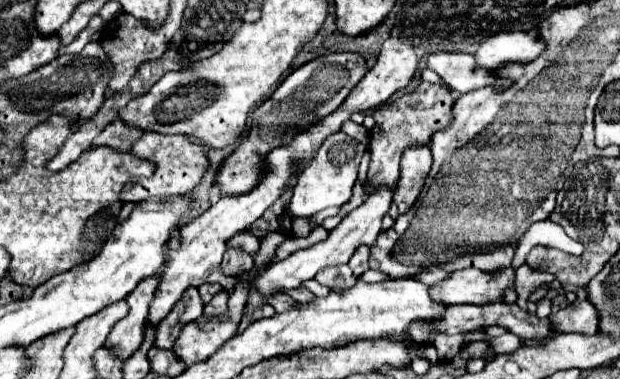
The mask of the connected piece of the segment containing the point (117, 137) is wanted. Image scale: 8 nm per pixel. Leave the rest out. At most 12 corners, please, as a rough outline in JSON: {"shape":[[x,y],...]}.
{"shape":[[110,123],[90,149],[128,151],[144,131]]}

